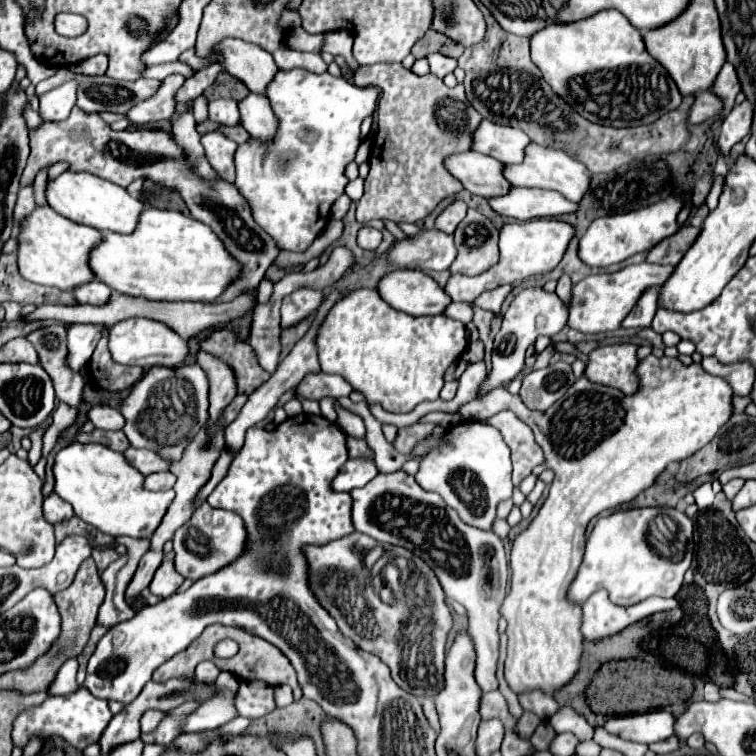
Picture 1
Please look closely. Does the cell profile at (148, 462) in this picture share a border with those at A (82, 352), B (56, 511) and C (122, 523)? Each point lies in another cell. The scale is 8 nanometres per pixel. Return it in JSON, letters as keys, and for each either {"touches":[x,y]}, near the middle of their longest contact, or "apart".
{"A":"apart","B":"apart","C":{"touches":[132,465]}}

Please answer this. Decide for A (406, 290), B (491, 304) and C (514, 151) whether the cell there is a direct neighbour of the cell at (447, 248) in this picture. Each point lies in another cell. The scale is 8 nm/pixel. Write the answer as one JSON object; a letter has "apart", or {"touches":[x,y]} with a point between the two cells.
{"A":{"touches":[413,269]},"B":"apart","C":"apart"}

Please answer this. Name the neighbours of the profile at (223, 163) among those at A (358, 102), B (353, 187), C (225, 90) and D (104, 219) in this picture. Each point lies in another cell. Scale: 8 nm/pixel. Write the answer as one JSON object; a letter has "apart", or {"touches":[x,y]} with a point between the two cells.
{"A":{"touches":[234,164]},"B":"apart","C":"apart","D":"apart"}

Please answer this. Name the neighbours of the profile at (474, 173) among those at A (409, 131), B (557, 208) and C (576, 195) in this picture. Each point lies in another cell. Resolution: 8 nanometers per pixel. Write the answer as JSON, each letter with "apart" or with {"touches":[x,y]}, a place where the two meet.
{"A":{"touches":[449,172]},"B":{"touches":[500,195]},"C":{"touches":[505,176]}}

